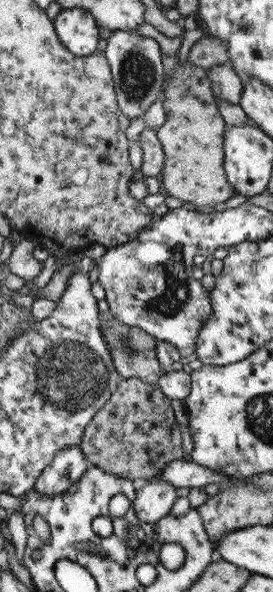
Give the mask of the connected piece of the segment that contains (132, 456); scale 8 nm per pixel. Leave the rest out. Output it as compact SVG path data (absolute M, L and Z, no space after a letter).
M137 378L122 379L109 400L93 414L77 446L93 466L105 473L130 481L151 480L169 461L184 455L181 433L169 404L156 384Z

